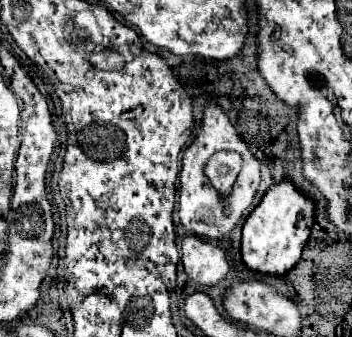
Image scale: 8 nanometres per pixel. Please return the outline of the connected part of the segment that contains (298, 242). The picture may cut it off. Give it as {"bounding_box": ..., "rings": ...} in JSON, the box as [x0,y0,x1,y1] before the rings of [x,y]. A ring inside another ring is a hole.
{"bounding_box":[242,180,314,276],"rings":[[[290,180],[274,184],[262,202],[250,212],[242,228],[242,262],[248,270],[266,276],[284,276],[300,260],[302,248],[310,236],[314,222],[314,204],[302,196]]]}

